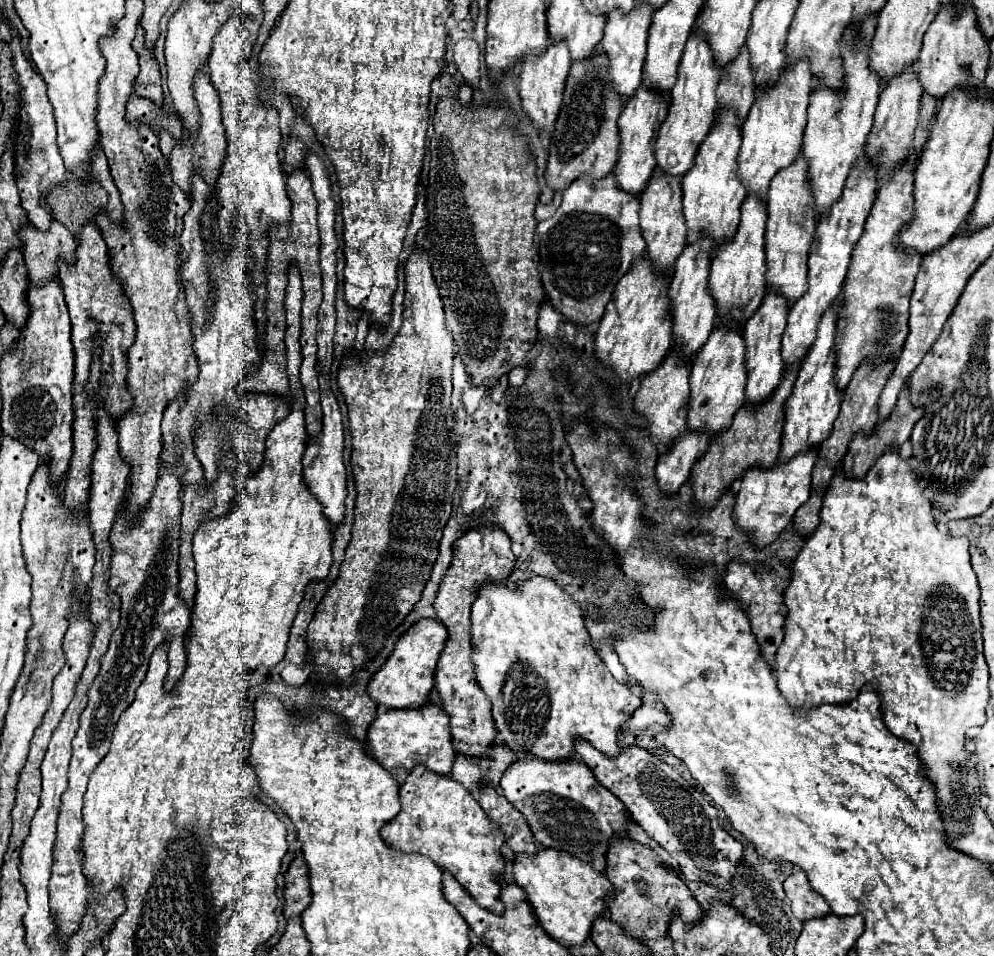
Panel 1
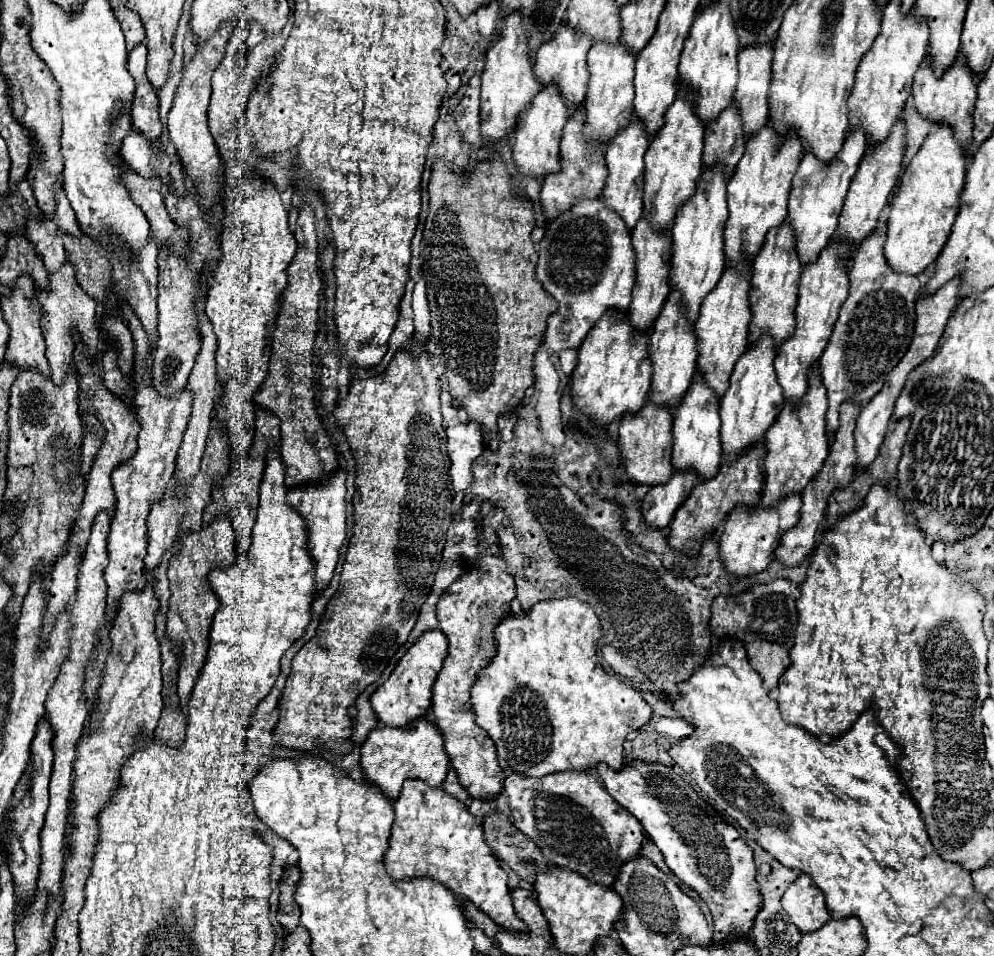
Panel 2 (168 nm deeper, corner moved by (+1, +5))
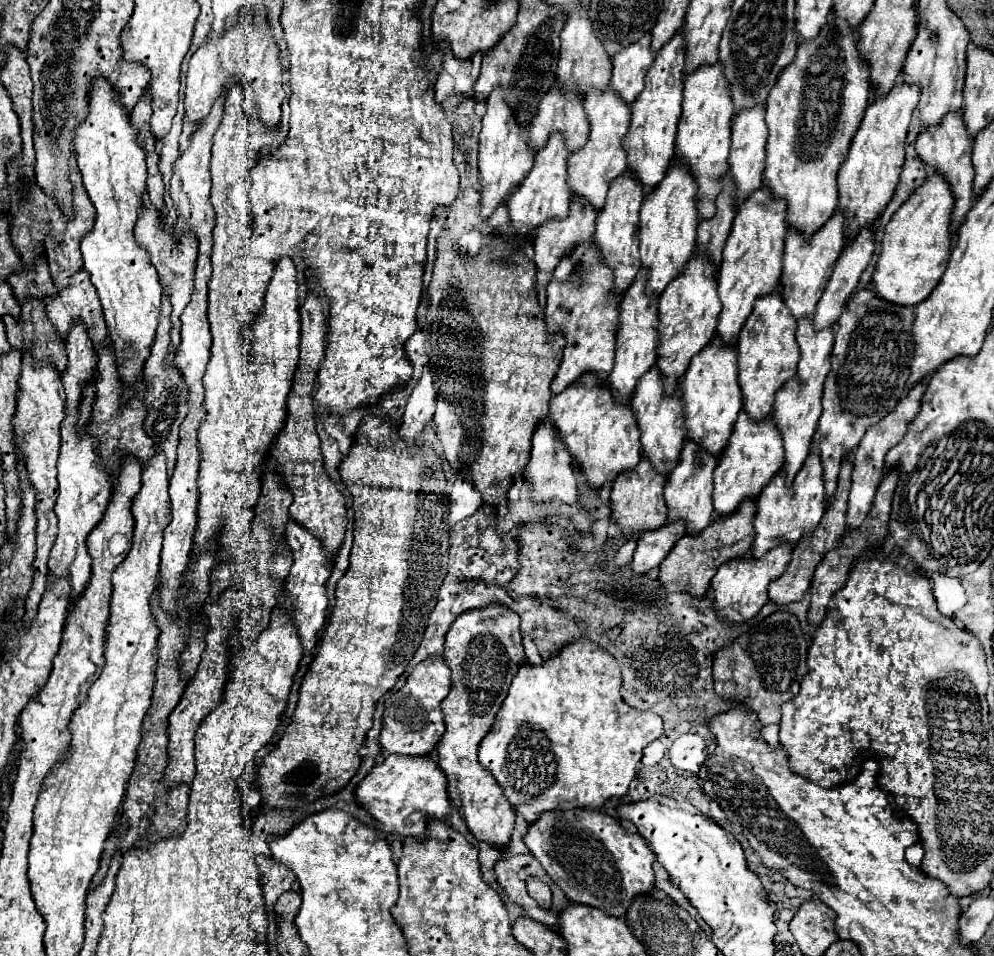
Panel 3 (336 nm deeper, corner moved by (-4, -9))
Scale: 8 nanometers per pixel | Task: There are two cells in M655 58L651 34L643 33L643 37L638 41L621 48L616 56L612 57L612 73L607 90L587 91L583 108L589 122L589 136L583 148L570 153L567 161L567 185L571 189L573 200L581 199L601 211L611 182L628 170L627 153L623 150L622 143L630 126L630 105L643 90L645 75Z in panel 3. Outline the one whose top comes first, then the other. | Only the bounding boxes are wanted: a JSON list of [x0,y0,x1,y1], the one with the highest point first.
[[609,33,656,105],[567,87,630,211]]

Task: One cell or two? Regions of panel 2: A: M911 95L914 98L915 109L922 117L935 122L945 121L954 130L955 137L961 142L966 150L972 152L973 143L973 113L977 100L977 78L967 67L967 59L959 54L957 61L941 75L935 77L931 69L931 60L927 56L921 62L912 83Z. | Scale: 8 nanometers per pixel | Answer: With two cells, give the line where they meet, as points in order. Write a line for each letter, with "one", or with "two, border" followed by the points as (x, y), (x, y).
A: one

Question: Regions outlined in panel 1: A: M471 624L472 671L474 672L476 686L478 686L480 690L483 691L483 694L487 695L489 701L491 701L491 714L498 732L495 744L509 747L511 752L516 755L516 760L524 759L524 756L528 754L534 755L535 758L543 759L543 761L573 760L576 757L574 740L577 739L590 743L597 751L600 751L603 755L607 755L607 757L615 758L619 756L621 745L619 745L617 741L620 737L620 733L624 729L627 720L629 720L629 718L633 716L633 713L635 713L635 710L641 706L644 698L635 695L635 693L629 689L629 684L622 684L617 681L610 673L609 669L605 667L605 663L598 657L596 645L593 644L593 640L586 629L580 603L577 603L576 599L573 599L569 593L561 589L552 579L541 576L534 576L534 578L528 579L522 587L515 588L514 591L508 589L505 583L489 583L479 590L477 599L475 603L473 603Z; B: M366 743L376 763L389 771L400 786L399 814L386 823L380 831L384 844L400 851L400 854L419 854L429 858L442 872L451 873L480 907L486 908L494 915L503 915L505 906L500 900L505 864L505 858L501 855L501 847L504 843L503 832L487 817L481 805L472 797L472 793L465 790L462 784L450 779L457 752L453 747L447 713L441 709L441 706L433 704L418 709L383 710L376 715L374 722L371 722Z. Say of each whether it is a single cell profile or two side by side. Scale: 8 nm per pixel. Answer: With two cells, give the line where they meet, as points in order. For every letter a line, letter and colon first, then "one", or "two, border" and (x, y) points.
A: one
B: two, border (449, 776), (437, 774), (418, 764), (407, 775), (400, 786)

